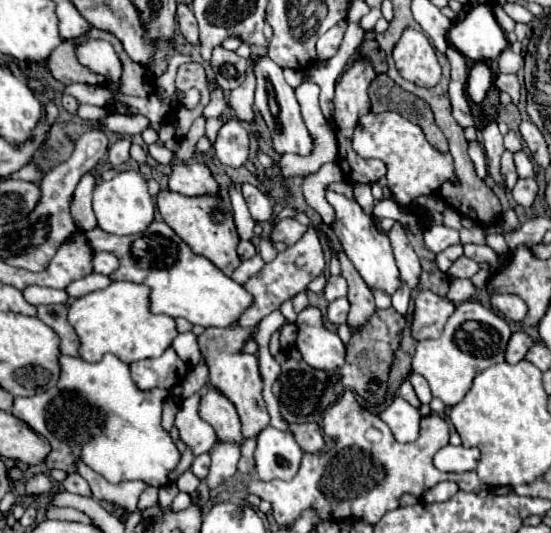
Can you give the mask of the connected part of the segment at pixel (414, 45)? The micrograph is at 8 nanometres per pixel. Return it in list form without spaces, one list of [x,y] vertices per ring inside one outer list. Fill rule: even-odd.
[[[406,29],[394,49],[394,63],[400,75],[420,87],[434,87],[440,81],[436,51],[424,33]]]

